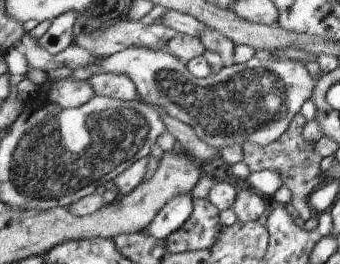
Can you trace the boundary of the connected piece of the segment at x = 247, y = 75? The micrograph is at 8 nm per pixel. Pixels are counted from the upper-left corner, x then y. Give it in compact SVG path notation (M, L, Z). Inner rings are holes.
M29 32L20 39L18 46L25 55L31 68L41 69L49 72L57 67L87 67L89 63L97 63L97 74L121 74L126 75L135 84L136 90L141 100L147 104L159 107L172 115L176 120L186 123L195 130L201 141L219 150L229 145L244 145L245 142L257 143L258 146L268 146L277 141L288 130L292 119L296 117L301 109L301 105L311 97L315 81L307 73L305 59L303 60L261 60L253 56L249 61L242 64L232 64L221 68L216 74L211 74L205 79L199 79L188 71L188 67L183 61L171 55L166 49L150 50L149 48L127 48L120 52L115 52L103 59L97 59L77 44L71 44L58 54L50 54L39 44L39 38L34 38Z

